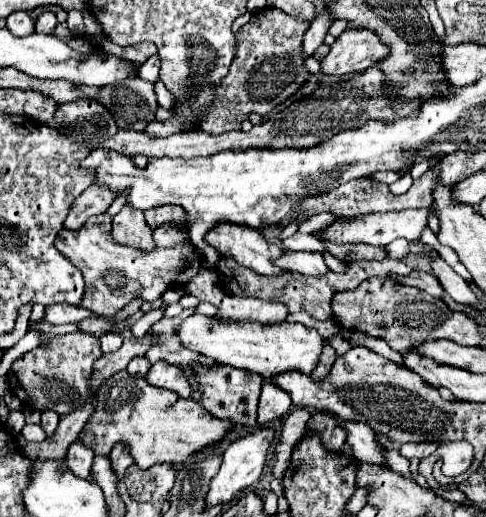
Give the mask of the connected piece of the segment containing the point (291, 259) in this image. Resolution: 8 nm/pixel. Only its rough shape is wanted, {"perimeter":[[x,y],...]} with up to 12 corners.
{"perimeter":[[285,251],[273,263],[301,275],[329,271],[323,255]]}

